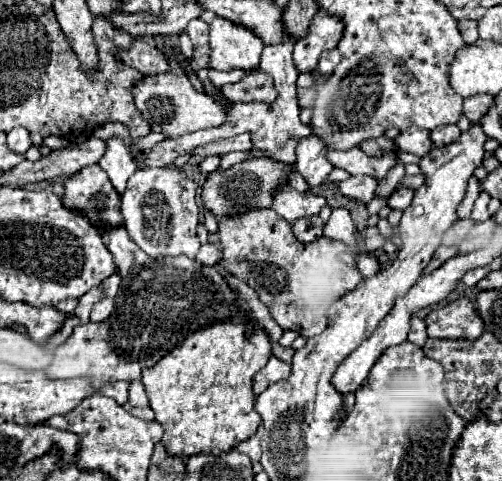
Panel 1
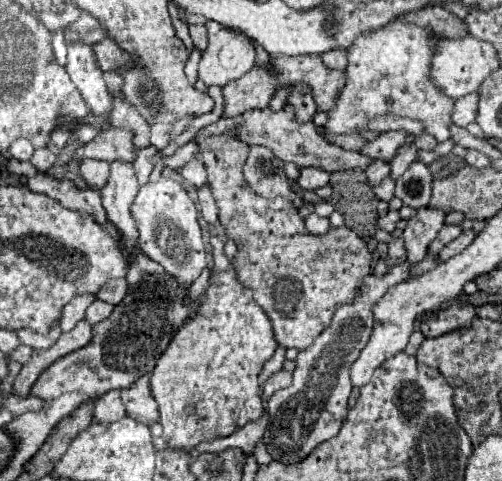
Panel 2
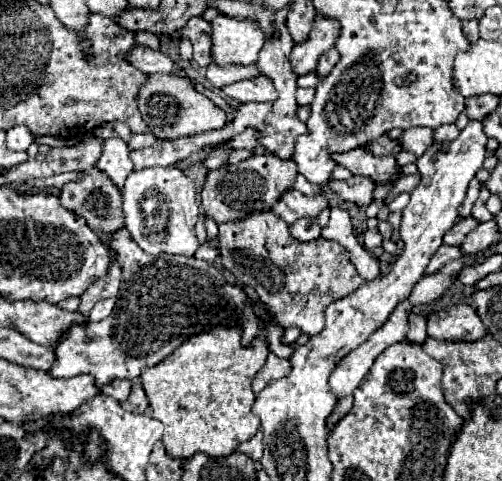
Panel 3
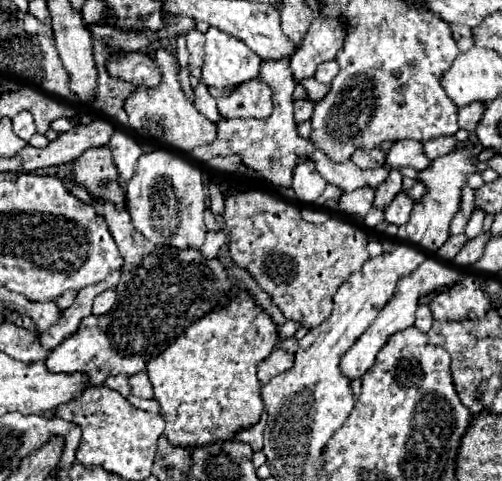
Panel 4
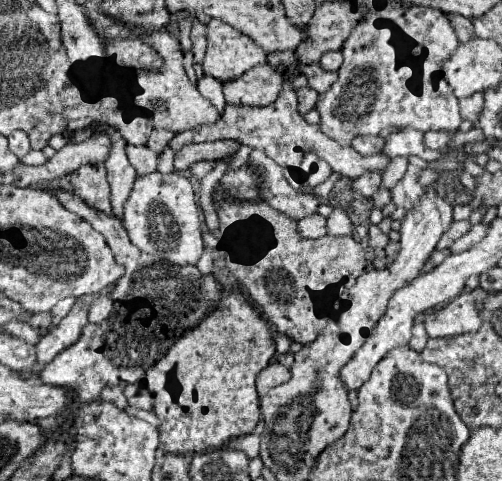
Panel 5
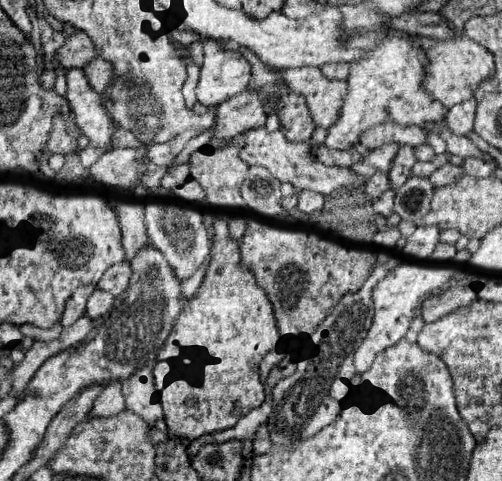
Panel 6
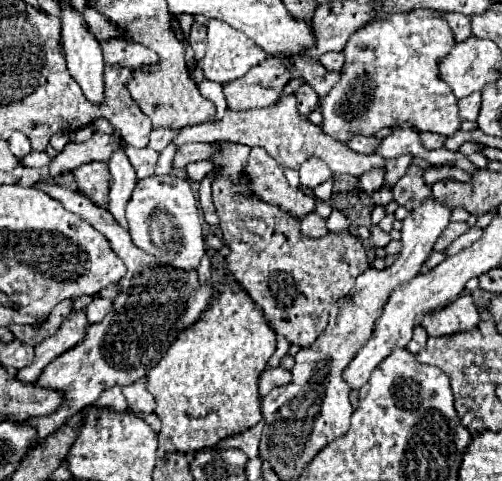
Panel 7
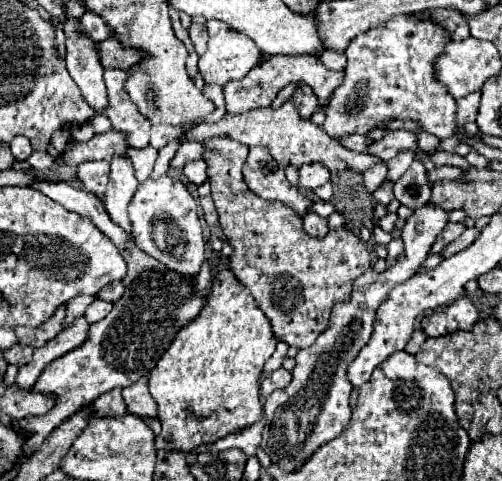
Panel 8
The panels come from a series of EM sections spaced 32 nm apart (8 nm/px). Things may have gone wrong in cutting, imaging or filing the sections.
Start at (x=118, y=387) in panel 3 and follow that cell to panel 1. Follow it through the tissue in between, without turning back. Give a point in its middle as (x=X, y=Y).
(x=118, y=392)

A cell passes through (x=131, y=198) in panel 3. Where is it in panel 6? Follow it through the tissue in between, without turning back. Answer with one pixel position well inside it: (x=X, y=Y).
(x=174, y=221)

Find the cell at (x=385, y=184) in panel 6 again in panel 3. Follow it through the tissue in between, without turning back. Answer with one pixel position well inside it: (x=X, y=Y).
(x=358, y=191)

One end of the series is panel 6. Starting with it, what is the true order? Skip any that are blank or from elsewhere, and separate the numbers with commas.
6, 2, 8, 7, 5, 4, 1, 3

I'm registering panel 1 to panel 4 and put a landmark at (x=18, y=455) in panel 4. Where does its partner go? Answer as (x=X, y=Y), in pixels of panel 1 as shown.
(x=15, y=463)

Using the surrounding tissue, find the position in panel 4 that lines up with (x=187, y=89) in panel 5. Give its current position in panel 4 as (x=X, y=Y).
(x=182, y=104)

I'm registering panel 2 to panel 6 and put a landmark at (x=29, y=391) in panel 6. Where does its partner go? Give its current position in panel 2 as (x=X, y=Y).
(x=27, y=402)

